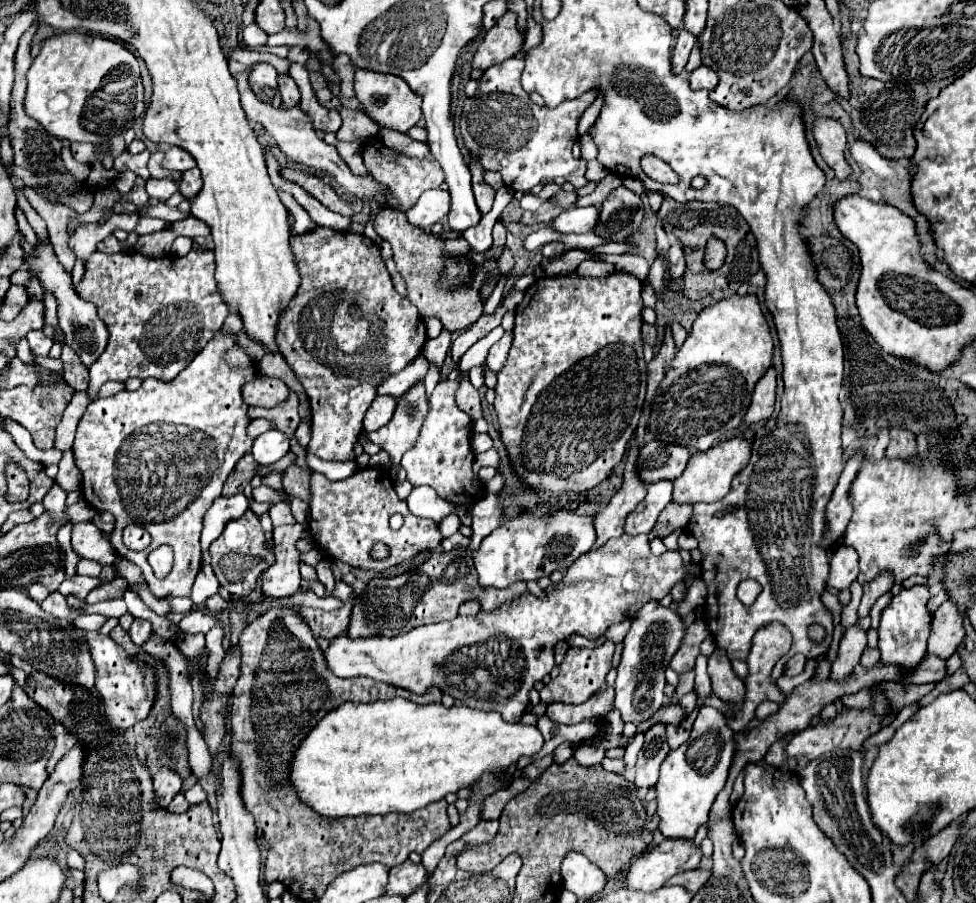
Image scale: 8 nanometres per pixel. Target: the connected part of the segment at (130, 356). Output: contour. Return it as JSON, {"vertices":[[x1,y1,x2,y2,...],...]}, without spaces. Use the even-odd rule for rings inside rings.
{"vertices":[[191,249,183,257,175,257,175,255,145,257,135,251,119,251,113,255,95,251,89,257,85,275,77,285,77,293,79,297,91,301,97,307,97,313,109,331,109,345,105,353,89,367,90,403,94,401,99,387,105,381,127,381,129,377,139,377,139,379,153,377,159,381,171,381,177,373,181,373,181,369,185,369,185,365,189,365,189,359,193,359,195,353,213,337,213,333,223,327,223,321,229,313,217,289,215,267,217,267,215,255,211,249],[188,302,193,303,195,307,179,309,179,305]]}

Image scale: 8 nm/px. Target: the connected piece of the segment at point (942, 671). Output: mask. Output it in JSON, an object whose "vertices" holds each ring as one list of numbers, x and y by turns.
{"vertices":[[933,655,925,657,923,665,919,665,919,669,915,669,915,675,911,675,913,683,919,683,919,685,921,683,933,683,933,681,937,683,937,681,941,681,945,677,949,677,949,671,945,667,945,661,943,659,937,659]]}

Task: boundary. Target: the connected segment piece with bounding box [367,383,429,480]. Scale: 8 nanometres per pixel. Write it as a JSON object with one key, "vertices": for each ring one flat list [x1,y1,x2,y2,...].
{"vertices":[[419,383,409,393,405,393,397,401,397,409,389,425,381,427,379,431,373,431,367,435,369,441,379,445,383,451,391,457,391,469,389,476,394,480,401,457,413,449,417,443,421,425,427,417,427,399,425,399,425,387]]}

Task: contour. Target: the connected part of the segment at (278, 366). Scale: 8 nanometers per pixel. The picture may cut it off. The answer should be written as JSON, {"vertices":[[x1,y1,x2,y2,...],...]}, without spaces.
{"vertices":[[267,353,267,355,263,357,263,361,259,361,257,369,263,371,267,377,277,377,277,379,281,379,289,389,293,389,293,391,299,395,299,399,301,399,301,405,299,405,301,417,307,417,307,419,309,419,309,401,307,401,305,389,303,389,303,385,297,381,295,373,291,371,291,367,287,365,287,361,283,359,281,353]]}

